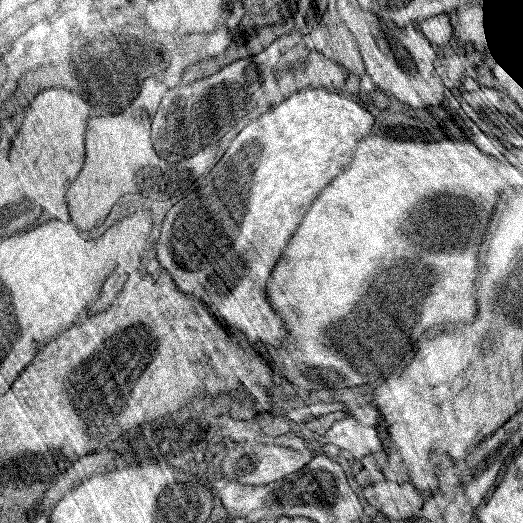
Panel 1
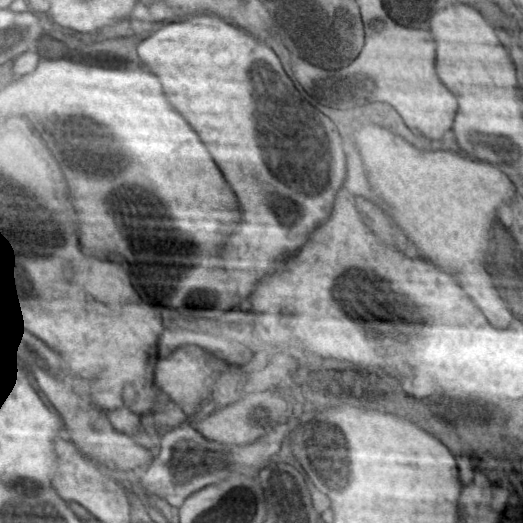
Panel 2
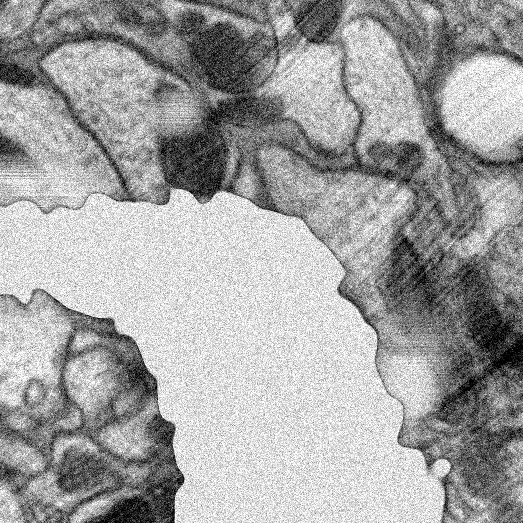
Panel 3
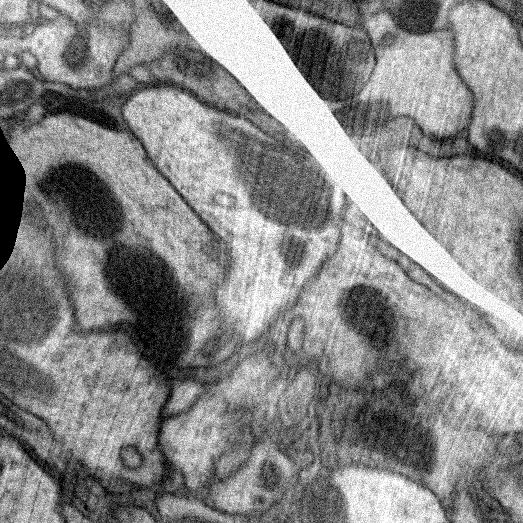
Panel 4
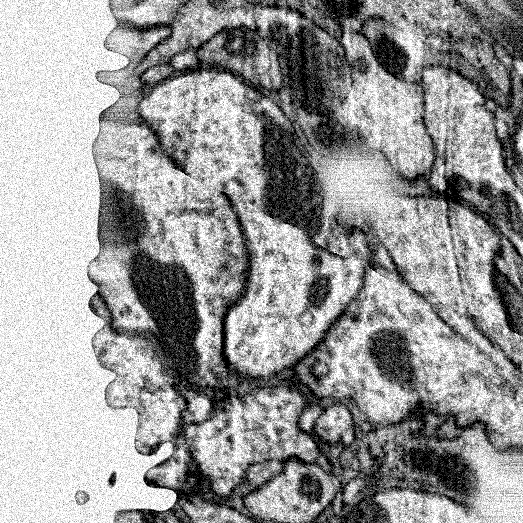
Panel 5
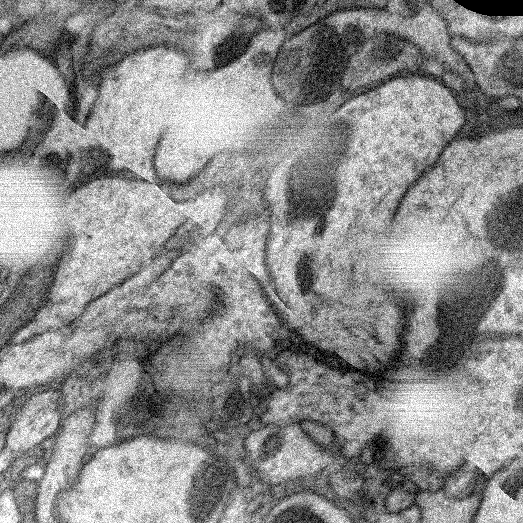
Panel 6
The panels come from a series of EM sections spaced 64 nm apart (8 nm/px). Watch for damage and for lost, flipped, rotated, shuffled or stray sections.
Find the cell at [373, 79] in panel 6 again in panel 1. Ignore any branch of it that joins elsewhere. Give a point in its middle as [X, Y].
[298, 69]

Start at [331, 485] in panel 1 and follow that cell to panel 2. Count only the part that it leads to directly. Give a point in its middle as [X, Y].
[188, 463]

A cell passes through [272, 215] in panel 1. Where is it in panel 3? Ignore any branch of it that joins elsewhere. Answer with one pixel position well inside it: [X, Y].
[179, 167]

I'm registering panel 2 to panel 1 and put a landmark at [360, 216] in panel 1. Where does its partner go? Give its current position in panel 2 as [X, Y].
[164, 151]

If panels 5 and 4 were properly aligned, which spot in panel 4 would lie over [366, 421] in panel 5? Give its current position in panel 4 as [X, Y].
[333, 381]

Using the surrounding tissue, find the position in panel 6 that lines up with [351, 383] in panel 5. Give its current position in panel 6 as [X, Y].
[246, 337]

